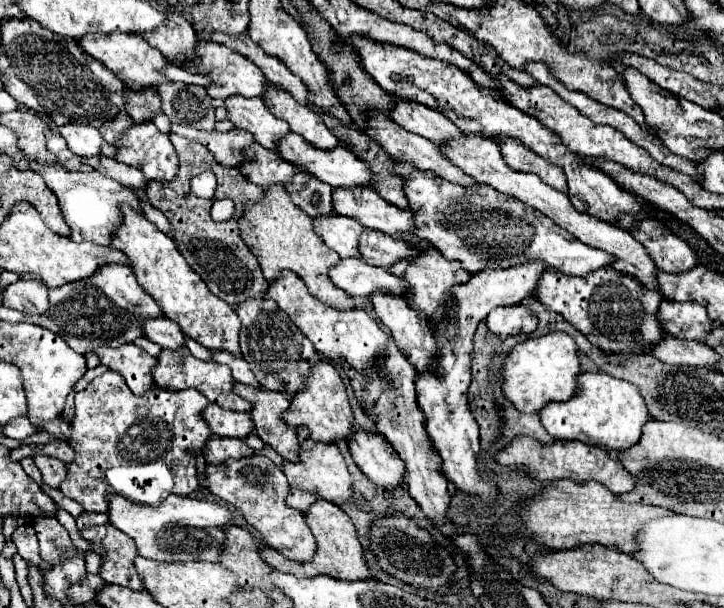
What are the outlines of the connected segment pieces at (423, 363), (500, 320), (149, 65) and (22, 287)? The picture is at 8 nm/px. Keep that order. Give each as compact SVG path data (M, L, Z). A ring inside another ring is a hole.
M373 292L371 304L373 304L373 310L377 312L379 320L391 330L391 336L393 336L397 348L413 364L413 368L417 372L425 372L427 368L431 368L433 360L437 358L437 342L433 340L433 330L427 322L427 316L423 312L409 308L401 296L389 296L383 292Z
M523 304L511 308L497 308L487 316L487 326L495 336L507 338L515 334L535 332L537 316Z
M113 32L109 36L81 36L79 46L99 60L105 68L109 68L127 88L131 90L143 90L145 86L157 88L161 82L167 82L167 78L161 74L167 66L165 56L151 48L139 34L125 34L125 32Z
M17 280L3 290L3 306L21 310L27 316L45 314L49 308L47 286L39 280Z

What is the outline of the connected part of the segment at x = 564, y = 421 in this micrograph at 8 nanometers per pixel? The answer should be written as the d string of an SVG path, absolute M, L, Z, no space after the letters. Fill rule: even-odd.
M603 372L577 374L575 394L565 402L549 402L539 412L543 428L557 440L579 440L603 450L627 450L639 442L641 428L649 420L647 406L639 390Z

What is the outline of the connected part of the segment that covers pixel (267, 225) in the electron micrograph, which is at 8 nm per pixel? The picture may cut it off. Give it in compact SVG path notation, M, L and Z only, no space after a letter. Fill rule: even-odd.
M267 188L261 202L247 202L245 212L239 220L239 234L249 250L255 254L263 276L271 282L281 274L281 270L293 270L309 288L309 292L321 302L333 308L355 308L353 298L343 290L337 290L329 280L329 268L339 262L337 252L329 250L325 242L313 232L313 220L303 210L299 210L285 188Z

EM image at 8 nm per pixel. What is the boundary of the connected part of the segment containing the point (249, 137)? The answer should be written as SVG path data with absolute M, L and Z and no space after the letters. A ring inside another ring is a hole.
M171 124L171 132L195 140L203 146L207 146L207 150L211 150L211 154L219 160L219 164L223 166L239 166L245 158L243 158L243 150L251 144L255 144L255 138L251 132L245 130L231 130L231 132L201 132L197 128L189 128L189 126L181 126L181 124Z

